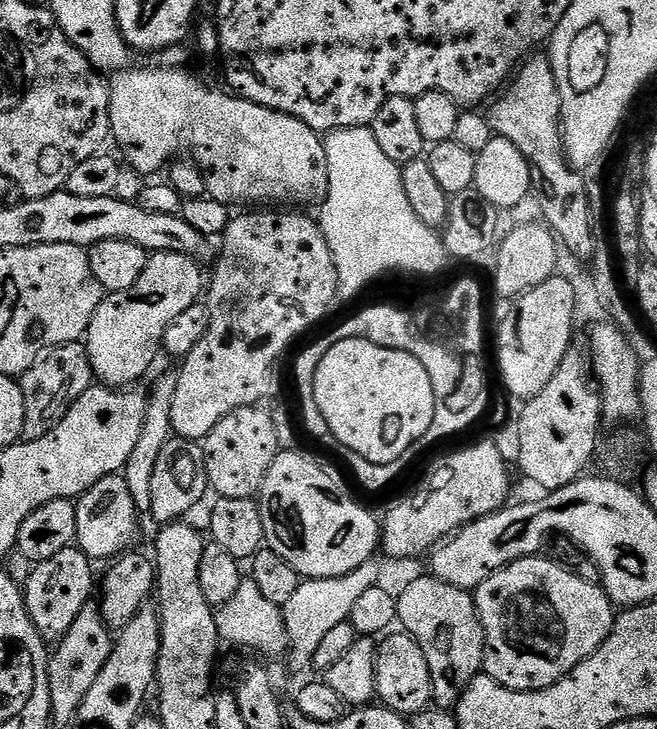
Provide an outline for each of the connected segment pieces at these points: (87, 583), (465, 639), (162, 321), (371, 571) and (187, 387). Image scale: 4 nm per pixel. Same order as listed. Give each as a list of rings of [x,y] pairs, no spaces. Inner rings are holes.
[[[73,546],[54,554],[54,558],[46,558],[46,562],[31,569],[28,585],[25,583],[22,588],[24,605],[34,622],[36,633],[43,636],[45,641],[59,641],[70,630],[70,626],[74,626],[78,614],[89,607],[91,600],[88,599],[94,596],[92,568],[94,564],[88,555]]]
[[[425,574],[398,592],[396,619],[407,635],[415,636],[422,654],[426,654],[435,707],[455,709],[460,693],[474,677],[481,675],[484,667],[484,628],[476,615],[473,593]]]
[[[177,250],[175,252],[158,252],[147,257],[146,263],[143,268],[140,269],[140,277],[134,282],[134,286],[130,286],[126,292],[113,292],[105,295],[101,300],[98,310],[94,314],[94,318],[90,322],[88,331],[86,333],[86,347],[88,349],[88,362],[92,367],[92,375],[101,385],[107,386],[113,390],[123,389],[125,386],[132,386],[135,380],[140,380],[148,372],[148,367],[156,360],[156,355],[161,355],[162,345],[164,343],[164,334],[166,332],[166,326],[170,326],[170,322],[174,322],[174,318],[178,318],[178,314],[182,314],[182,310],[190,310],[197,303],[196,300],[201,299],[202,296],[202,284],[200,288],[200,270],[196,266],[195,262],[188,256],[183,256],[183,251]]]
[[[372,557],[341,578],[316,579],[301,581],[299,588],[293,597],[282,605],[283,621],[286,622],[288,638],[288,659],[294,669],[309,669],[312,665],[313,654],[316,652],[320,641],[329,631],[342,622],[347,621],[353,612],[353,608],[359,598],[372,588],[377,587],[382,566],[377,557]]]
[[[248,210],[245,216],[233,215],[229,219],[227,228],[222,233],[222,241],[224,240],[224,249],[220,252],[220,261],[216,264],[216,269],[212,272],[212,285],[207,285],[206,300],[208,296],[208,304],[206,303],[207,320],[202,338],[194,346],[194,350],[190,350],[188,356],[183,357],[180,372],[175,373],[176,385],[174,386],[174,402],[170,402],[170,422],[172,423],[173,433],[181,441],[192,442],[188,440],[196,440],[202,442],[210,434],[210,430],[214,430],[214,426],[218,426],[218,422],[222,422],[222,418],[226,418],[234,410],[239,408],[247,408],[255,405],[256,400],[264,392],[264,387],[268,384],[268,371],[272,368],[272,363],[283,354],[288,348],[288,343],[295,336],[300,336],[304,332],[304,328],[308,328],[312,324],[312,320],[320,320],[332,308],[332,303],[338,300],[338,285],[336,283],[336,267],[332,262],[332,255],[328,253],[328,248],[324,244],[324,235],[320,232],[320,225],[315,219],[312,220],[308,216],[303,216],[300,210]]]

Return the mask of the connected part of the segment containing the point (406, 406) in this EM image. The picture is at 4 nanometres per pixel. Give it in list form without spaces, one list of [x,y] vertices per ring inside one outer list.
[[[362,336],[346,338],[326,350],[322,362],[318,362],[317,374],[314,375],[313,398],[317,410],[325,419],[327,435],[332,435],[354,455],[361,456],[368,466],[389,464],[406,455],[411,444],[430,429],[434,418],[432,379],[416,355],[383,348]]]

